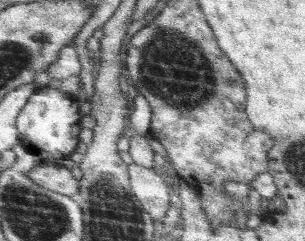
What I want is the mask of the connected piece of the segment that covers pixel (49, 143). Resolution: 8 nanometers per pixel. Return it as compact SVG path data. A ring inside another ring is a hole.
M42 87L32 94L19 111L16 127L20 142L29 150L47 158L69 158L80 141L79 102L70 93Z

